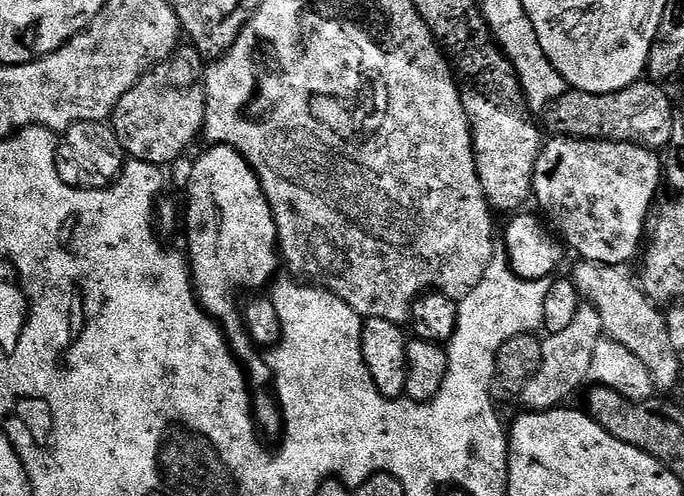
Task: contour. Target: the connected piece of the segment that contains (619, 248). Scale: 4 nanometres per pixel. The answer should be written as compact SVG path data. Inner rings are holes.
M611 138L569 140L572 141L561 150L556 160L556 169L552 172L552 200L560 207L564 224L577 250L588 262L627 264L634 261L636 255L641 255L650 228L652 203L656 200L660 182L662 186L662 160L660 162L650 149L644 148L648 146L640 142L621 142Z

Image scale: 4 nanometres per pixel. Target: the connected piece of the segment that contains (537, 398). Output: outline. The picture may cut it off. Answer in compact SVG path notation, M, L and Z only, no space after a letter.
M581 310L576 317L567 321L560 329L544 340L544 358L538 374L522 390L522 396L528 399L527 407L532 410L543 410L563 405L589 379L590 366L595 347L605 335L603 318L599 311Z

